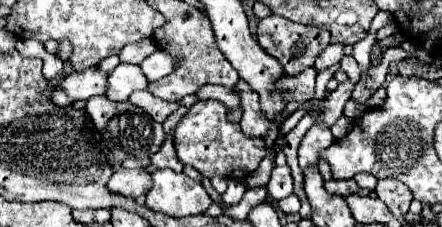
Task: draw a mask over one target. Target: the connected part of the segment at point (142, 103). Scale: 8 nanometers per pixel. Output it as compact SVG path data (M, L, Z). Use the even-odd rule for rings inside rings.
M135 92L135 96L131 96L129 102L143 108L155 122L165 122L167 116L171 116L181 106L179 102L161 100L157 96L153 96L151 92Z

